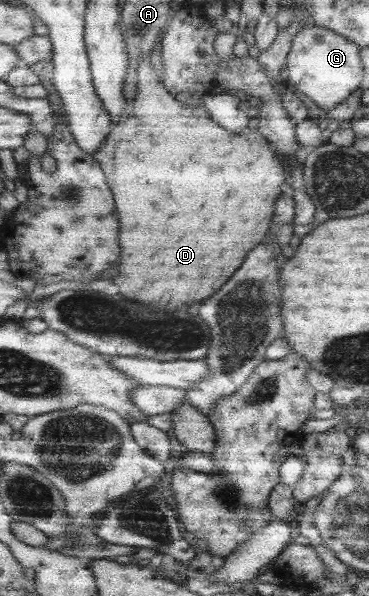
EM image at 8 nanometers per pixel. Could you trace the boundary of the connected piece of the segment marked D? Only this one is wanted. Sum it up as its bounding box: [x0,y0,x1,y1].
[93,56,286,312]

